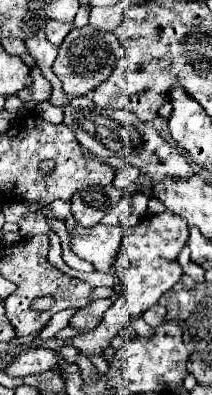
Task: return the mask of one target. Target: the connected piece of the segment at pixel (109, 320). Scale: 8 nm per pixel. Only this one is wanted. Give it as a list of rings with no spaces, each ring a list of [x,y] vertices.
[[[165,210],[163,214],[147,214],[145,218],[139,220],[139,224],[125,228],[121,248],[115,254],[115,262],[113,262],[113,274],[119,278],[123,290],[117,302],[105,312],[99,326],[93,332],[87,332],[81,336],[83,348],[79,352],[83,352],[85,356],[103,352],[109,346],[111,338],[117,336],[119,330],[127,326],[127,320],[131,316],[141,316],[147,308],[157,304],[157,300],[167,290],[171,290],[179,282],[179,278],[183,276],[183,270],[177,258],[187,238],[189,238],[187,222],[169,210]]]

